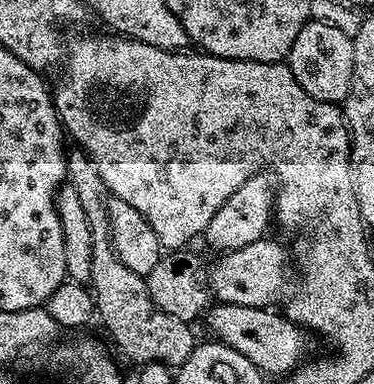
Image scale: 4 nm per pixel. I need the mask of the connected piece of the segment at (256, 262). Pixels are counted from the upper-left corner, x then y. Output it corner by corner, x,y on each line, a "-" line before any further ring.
264,239
257,243
249,243
249,247
241,247
234,251
222,254
220,261
209,265
209,276
206,278
207,288
216,302
225,305
240,305
241,307
257,307
265,309
274,306
279,296
284,296
283,288
287,285
287,257
289,261
289,249
279,241

